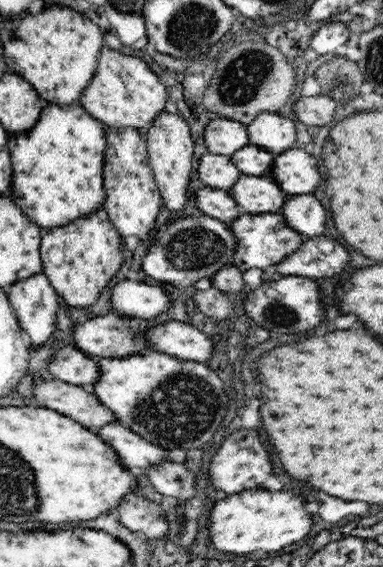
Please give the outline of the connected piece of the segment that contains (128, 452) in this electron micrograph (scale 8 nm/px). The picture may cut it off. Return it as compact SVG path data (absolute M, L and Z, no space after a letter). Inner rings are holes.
M119 422L106 424L96 432L101 440L115 449L124 466L135 466L135 468L139 466L146 471L165 461L174 461L170 455L171 450L145 440L136 432L121 426Z

